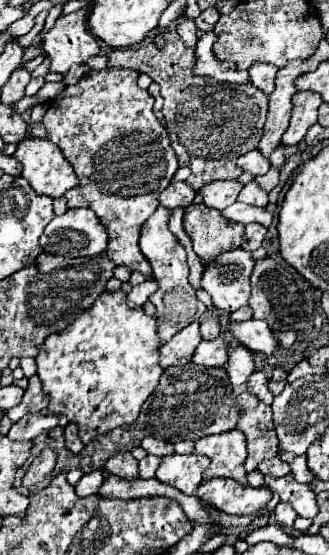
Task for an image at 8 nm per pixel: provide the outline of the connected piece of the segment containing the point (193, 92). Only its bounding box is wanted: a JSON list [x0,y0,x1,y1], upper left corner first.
[106,30,268,190]

